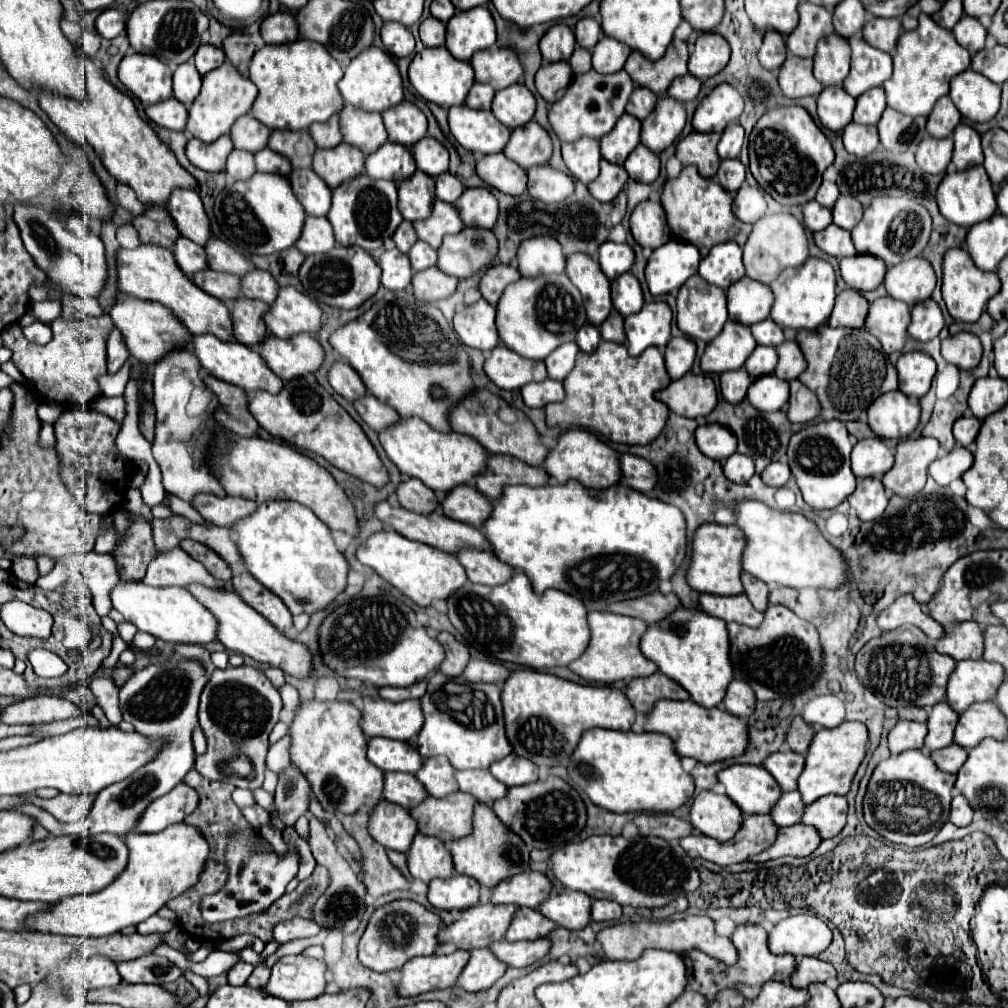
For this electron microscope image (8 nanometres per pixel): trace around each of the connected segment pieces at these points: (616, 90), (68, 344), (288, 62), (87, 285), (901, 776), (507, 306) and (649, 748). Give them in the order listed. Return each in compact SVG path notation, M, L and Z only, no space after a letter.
M591 70L575 76L563 100L557 100L549 108L549 122L553 132L559 136L561 142L575 142L583 136L605 136L607 132L611 132L619 116L625 114L625 106L629 102L629 94L633 92L633 88L635 84L625 70L619 70L615 74L597 74L595 70Z
M109 316L87 318L81 322L53 322L53 338L49 344L39 346L31 344L19 324L11 324L1 332L1 338L7 348L13 350L13 364L19 372L49 400L59 404L87 406L101 396L97 378L107 372L107 336L115 326Z
M295 40L281 46L263 46L255 52L250 65L249 80L259 90L251 114L271 130L307 130L313 122L327 122L343 108L343 98L337 88L343 70L317 42Z
M19 204L15 206L13 222L21 228L23 244L35 260L35 266L47 274L51 284L81 298L97 298L101 294L107 284L105 246L99 236L91 234L89 226L79 216L63 218L37 206Z
M907 750L891 756L875 768L865 800L865 822L877 830L885 840L905 844L911 848L925 846L949 820L951 790L955 776L939 772L929 754L921 750Z
M565 274L519 278L497 304L497 332L499 340L529 360L545 360L557 346L573 342L577 330L587 322L583 298Z
M593 728L587 730L575 748L569 764L569 776L573 786L581 788L597 806L611 812L673 812L683 806L695 792L695 780L681 768L681 756L675 752L673 742L665 734L657 732L617 732Z

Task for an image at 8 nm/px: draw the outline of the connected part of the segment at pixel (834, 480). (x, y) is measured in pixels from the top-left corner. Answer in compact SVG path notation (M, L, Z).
M821 420L821 422L809 424L807 428L791 436L791 444L787 448L789 468L797 480L797 486L801 488L803 500L811 508L833 510L843 500L847 500L849 494L853 494L855 474L851 472L849 454L851 454L849 434L847 434L845 424L839 420Z

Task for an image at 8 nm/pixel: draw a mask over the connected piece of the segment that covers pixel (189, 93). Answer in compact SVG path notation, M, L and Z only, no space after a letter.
M191 62L177 66L173 72L173 96L185 104L187 108L193 104L201 90L201 76L195 72L195 66Z

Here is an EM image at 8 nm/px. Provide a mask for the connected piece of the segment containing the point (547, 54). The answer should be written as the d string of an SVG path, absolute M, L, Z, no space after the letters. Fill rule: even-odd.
M564 23L553 24L539 42L545 62L561 62L561 60L567 62L575 50L575 46L574 32Z

